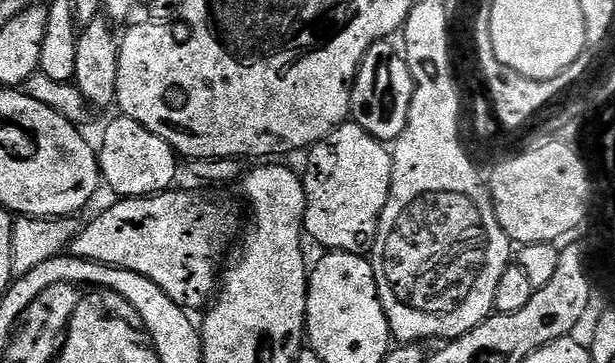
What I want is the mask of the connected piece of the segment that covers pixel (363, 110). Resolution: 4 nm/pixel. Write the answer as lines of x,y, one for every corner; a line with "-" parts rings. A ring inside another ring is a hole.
385,40
376,42
368,49
366,56
362,60
362,64
356,73
356,79
352,85
352,112
351,121
357,122
366,132
370,132
370,136
374,136
379,142
385,144
395,143
397,138
402,136
402,132
408,123
410,116
410,104
414,96
414,80
410,76
410,68
408,67
408,59
399,49
392,47
391,41

